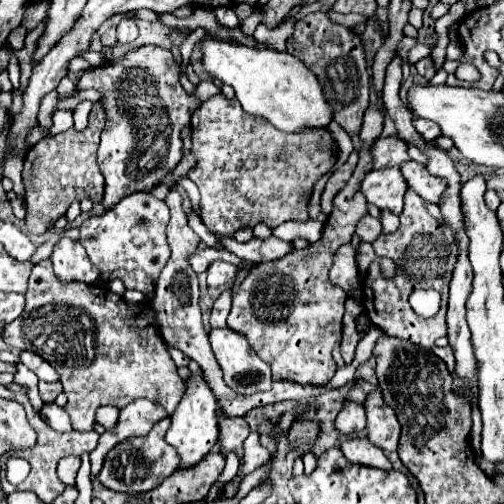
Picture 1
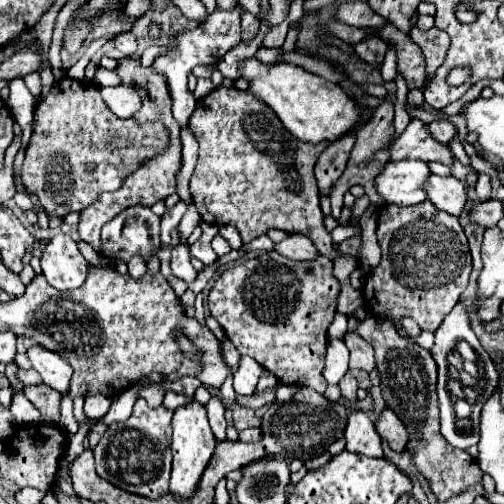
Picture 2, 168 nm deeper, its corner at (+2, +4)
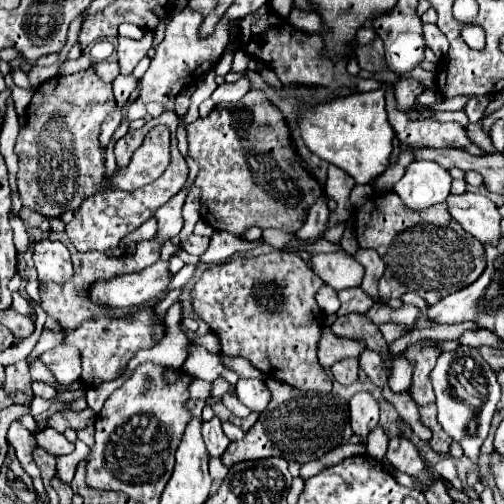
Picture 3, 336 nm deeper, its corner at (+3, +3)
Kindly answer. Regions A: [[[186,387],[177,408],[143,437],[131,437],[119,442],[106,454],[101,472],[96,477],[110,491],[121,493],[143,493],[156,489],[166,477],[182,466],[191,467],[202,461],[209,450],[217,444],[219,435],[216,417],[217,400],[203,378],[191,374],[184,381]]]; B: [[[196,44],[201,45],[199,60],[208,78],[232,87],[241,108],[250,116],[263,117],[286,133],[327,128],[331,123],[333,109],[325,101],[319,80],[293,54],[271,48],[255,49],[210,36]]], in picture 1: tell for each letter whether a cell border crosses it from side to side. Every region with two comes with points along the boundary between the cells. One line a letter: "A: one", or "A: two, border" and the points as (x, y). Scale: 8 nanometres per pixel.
A: two, border (170, 416), (169, 426), (165, 432), (164, 439), (176, 451), (180, 465)
B: one

